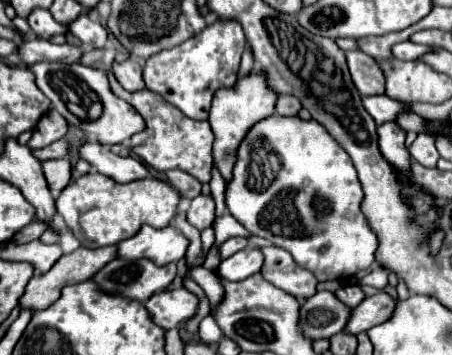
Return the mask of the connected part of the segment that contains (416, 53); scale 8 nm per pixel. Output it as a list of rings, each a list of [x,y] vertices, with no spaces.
[[[412,41],[398,43],[394,49],[396,49],[396,57],[400,57],[400,59],[420,59],[422,55],[436,51],[428,45],[418,45],[418,43],[412,43]]]

